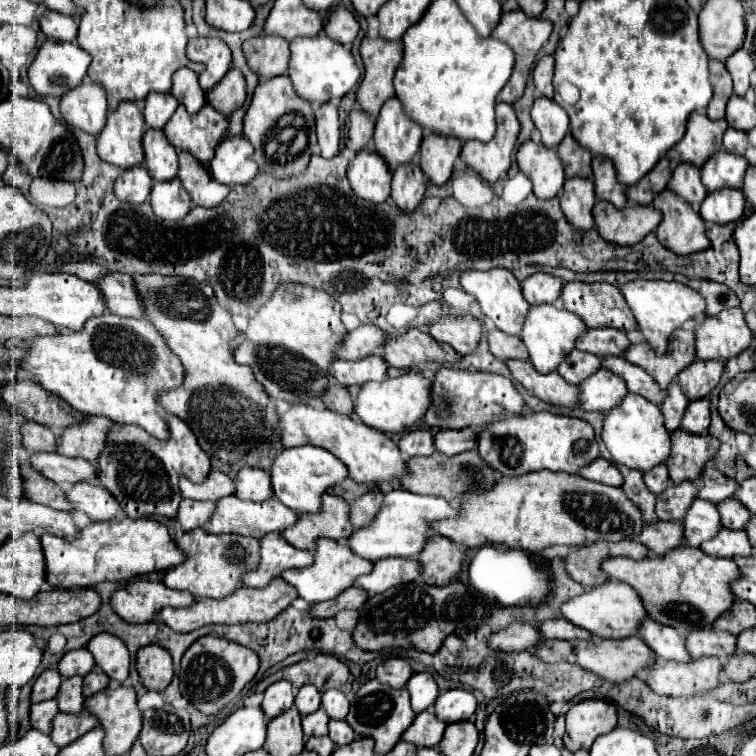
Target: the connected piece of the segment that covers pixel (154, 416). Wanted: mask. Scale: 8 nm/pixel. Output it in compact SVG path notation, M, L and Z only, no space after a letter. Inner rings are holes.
M104 314L86 322L80 332L58 332L56 336L40 336L28 340L28 356L20 368L30 372L32 380L44 386L48 392L64 398L72 408L90 416L106 416L120 424L134 424L144 428L148 434L168 440L170 430L158 404L162 390L178 388L184 382L184 366L178 356L168 348L164 336L146 318L122 318L116 314Z

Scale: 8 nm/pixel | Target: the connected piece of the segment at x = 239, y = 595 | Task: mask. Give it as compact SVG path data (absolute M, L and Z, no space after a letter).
M278 578L272 580L272 584L264 590L256 588L238 588L232 596L226 596L224 600L212 600L212 598L196 598L196 604L188 608L164 608L158 612L158 618L168 624L174 632L192 632L208 624L242 624L242 622L270 622L280 612L284 612L294 600L298 598L298 592L294 586L290 586L286 580Z

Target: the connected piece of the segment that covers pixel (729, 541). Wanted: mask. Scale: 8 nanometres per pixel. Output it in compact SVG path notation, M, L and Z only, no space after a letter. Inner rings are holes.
M722 528L714 540L708 540L700 546L708 556L716 558L734 558L734 556L752 556L752 544L748 540L748 534L744 530L732 532L728 528Z

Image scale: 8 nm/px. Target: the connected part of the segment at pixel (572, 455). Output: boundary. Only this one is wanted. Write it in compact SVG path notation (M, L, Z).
M528 410L524 412L524 416L504 416L504 420L500 420L498 424L488 424L488 428L480 432L478 450L484 456L484 460L488 460L488 464L492 464L502 476L522 476L536 470L554 470L554 472L562 470L568 474L578 474L580 468L584 468L584 464L588 466L600 456L594 428L588 422L580 418L556 416L550 412L528 412Z

